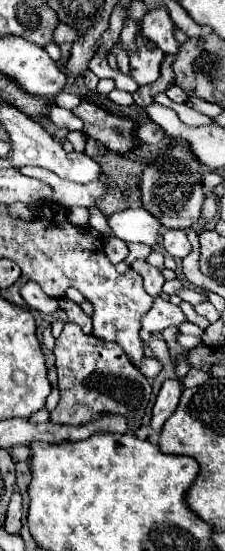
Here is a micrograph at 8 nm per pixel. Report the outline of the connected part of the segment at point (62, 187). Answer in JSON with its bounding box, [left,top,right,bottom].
[20,167,108,207]

